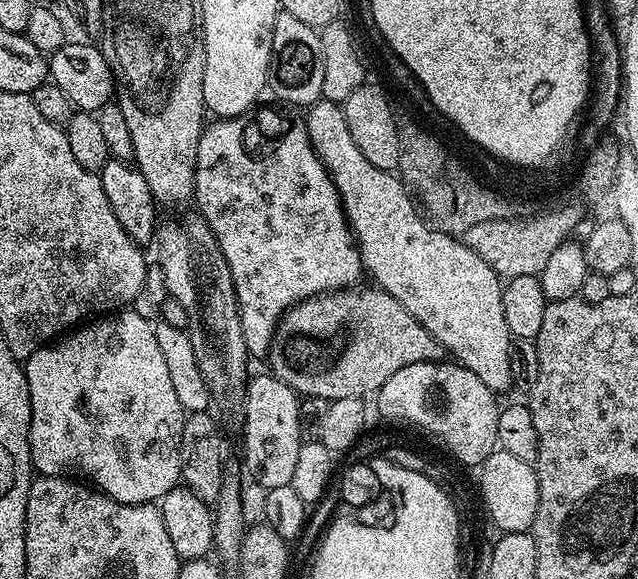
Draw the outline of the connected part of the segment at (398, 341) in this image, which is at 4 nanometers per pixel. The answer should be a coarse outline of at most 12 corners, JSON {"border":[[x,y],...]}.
{"border":[[384,288],[279,319],[265,363],[300,397],[366,397],[445,349]]}

